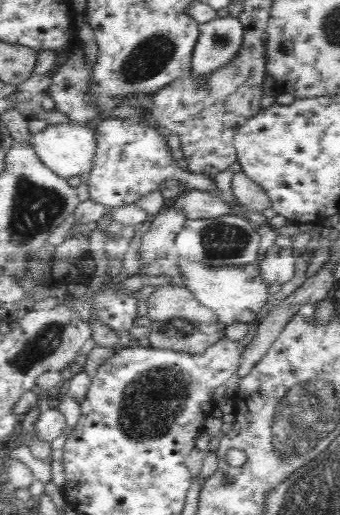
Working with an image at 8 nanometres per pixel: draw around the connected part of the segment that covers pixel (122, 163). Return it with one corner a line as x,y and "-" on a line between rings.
107,120
99,123
94,129
97,134
97,149
93,160
94,166
89,172
87,182
87,191
89,191
91,201
109,207
135,204
142,195
159,189
159,184
162,181
174,177
185,190
204,191
218,197
231,214
248,219
254,226
262,226
267,223
268,218
264,210
251,209
249,206
239,204
239,201
235,201
235,199
229,201
227,195
223,195
214,176
205,172
179,169
171,157
166,140
159,137
154,129
147,128
145,124
127,120

